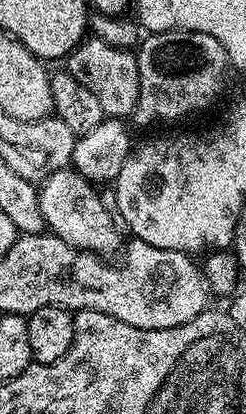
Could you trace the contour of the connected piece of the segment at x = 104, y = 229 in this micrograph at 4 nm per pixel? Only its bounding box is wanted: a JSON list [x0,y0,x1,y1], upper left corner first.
[39,167,123,258]

